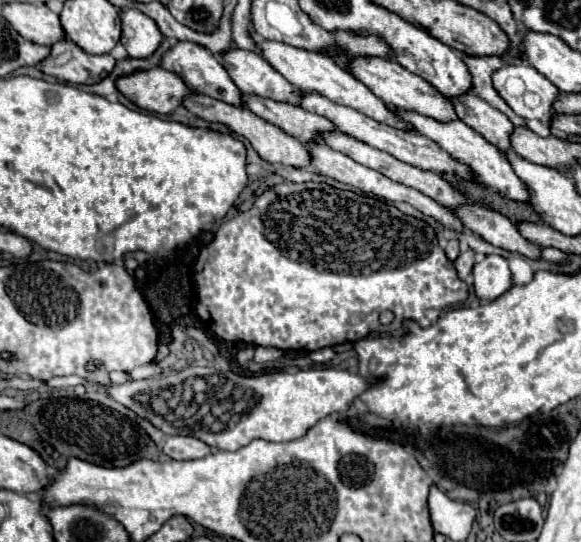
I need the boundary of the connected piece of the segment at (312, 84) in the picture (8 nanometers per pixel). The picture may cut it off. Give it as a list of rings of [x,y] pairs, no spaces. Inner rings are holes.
[[[262,40],[258,42],[258,48],[262,50],[262,58],[276,68],[296,90],[300,92],[316,92],[320,96],[326,96],[328,100],[334,100],[334,104],[342,104],[348,108],[354,108],[366,116],[370,116],[372,120],[390,124],[392,128],[398,130],[406,130],[406,132],[414,132],[414,128],[410,128],[410,124],[402,124],[402,120],[398,120],[398,116],[394,116],[394,112],[390,112],[390,106],[384,104],[382,100],[378,100],[378,96],[374,96],[370,92],[370,88],[366,88],[360,80],[354,80],[354,76],[350,76],[350,72],[338,68],[332,58],[320,54],[320,52],[308,52],[302,48],[294,48],[288,46],[284,42],[270,42],[270,40]]]

